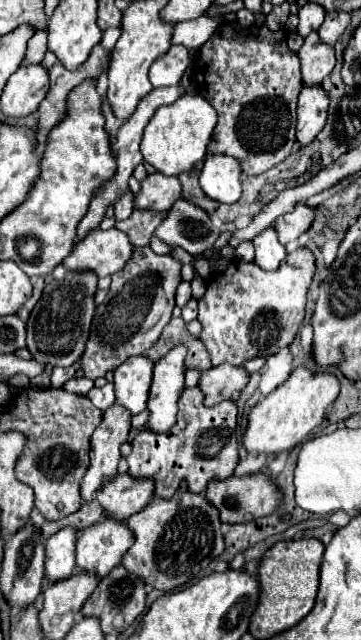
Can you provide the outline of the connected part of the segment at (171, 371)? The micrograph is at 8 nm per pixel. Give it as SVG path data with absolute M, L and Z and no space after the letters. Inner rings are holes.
M174 347L154 365L152 387L148 395L148 423L146 427L154 433L166 433L176 423L178 395L184 389L184 357L186 347Z

